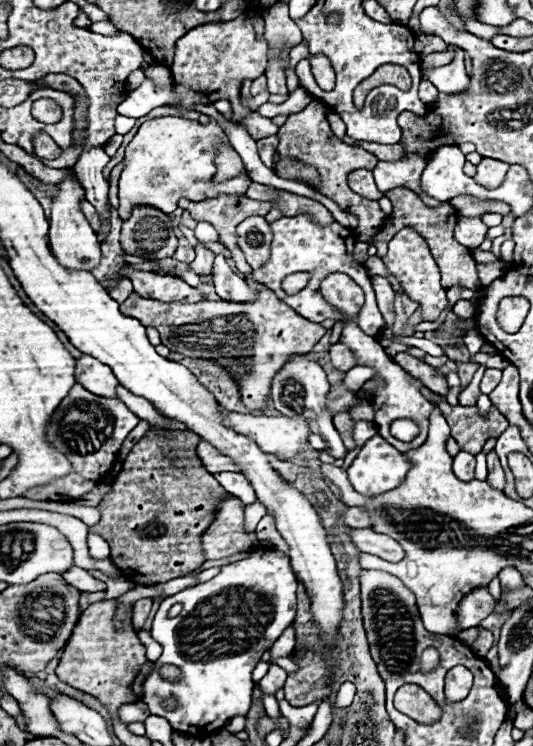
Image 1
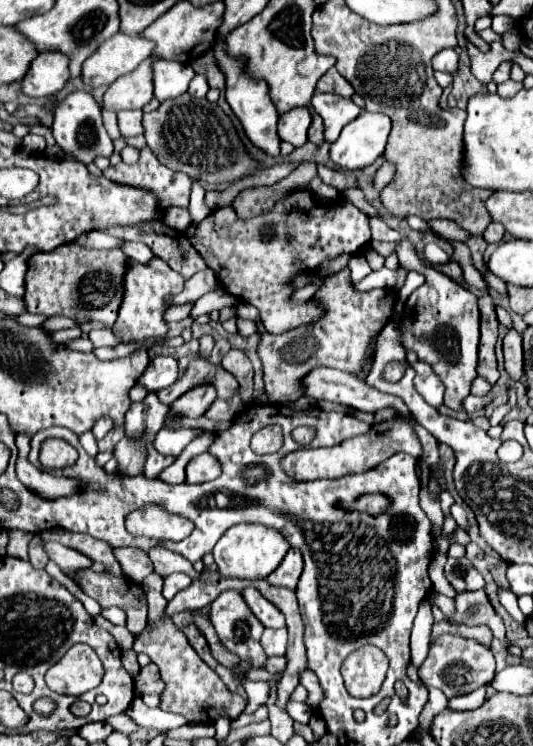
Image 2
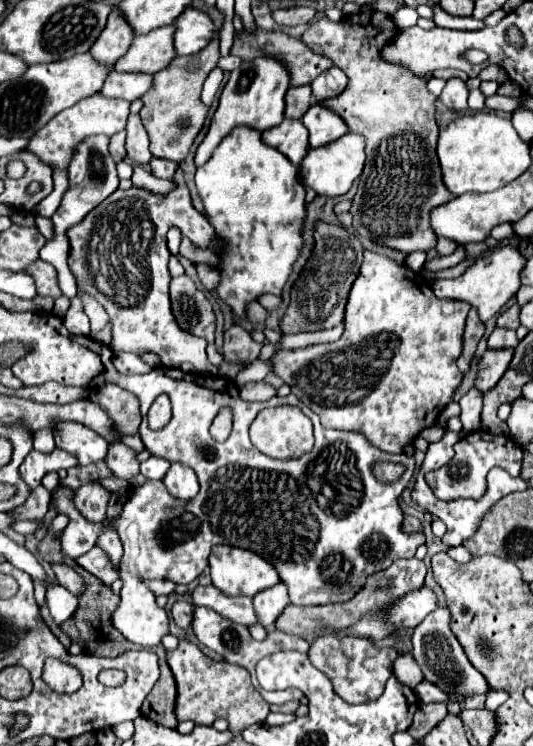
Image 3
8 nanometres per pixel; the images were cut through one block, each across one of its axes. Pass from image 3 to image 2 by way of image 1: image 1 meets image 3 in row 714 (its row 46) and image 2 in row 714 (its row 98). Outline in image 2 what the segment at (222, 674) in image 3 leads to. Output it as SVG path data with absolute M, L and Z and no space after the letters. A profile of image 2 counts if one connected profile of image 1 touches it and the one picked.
M150 574L144 582L144 592L148 598L148 620L152 620L154 630L150 632L142 632L136 636L132 650L136 654L144 652L150 656L150 660L158 666L160 676L164 678L164 692L160 694L160 708L166 712L174 712L174 714L182 714L186 720L194 722L214 722L220 714L226 714L230 720L236 720L244 708L246 708L246 700L238 694L232 694L224 682L218 678L218 674L208 668L202 658L194 652L194 648L188 644L186 636L182 634L182 630L178 630L172 620L158 620L162 618L166 600L162 596L162 576L160 574Z

